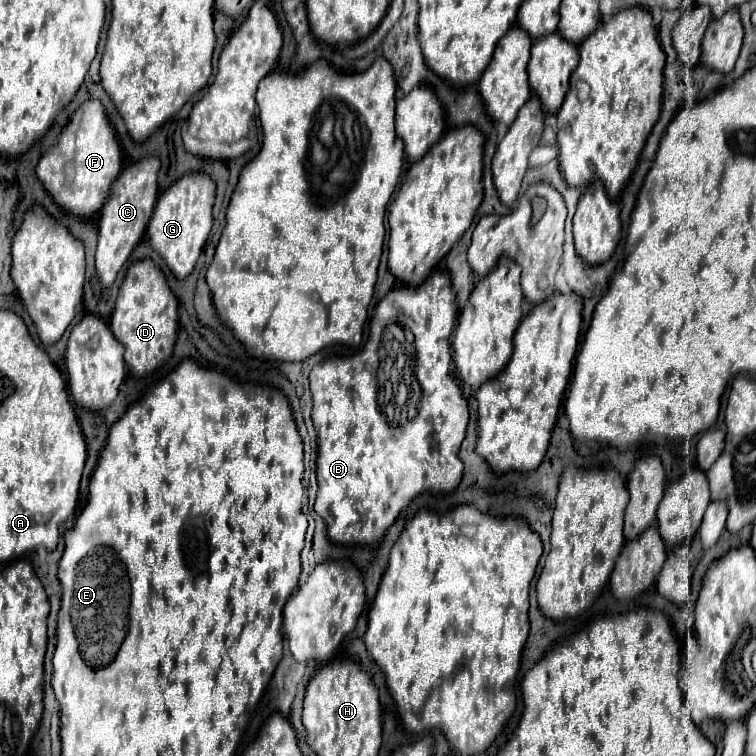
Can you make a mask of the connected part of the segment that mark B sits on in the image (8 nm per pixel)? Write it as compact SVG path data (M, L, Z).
M435 270L421 286L401 286L391 290L375 308L375 314L369 324L369 340L365 342L363 350L349 358L327 358L325 362L317 364L309 374L309 390L313 398L313 424L317 430L319 452L317 452L317 482L319 492L315 500L315 512L325 520L327 534L335 544L355 544L355 546L369 546L381 542L385 530L395 522L399 512L421 492L451 492L461 482L463 464L459 460L459 448L465 440L467 424L469 424L469 406L467 400L451 372L451 346L449 338L457 322L457 302L455 292L451 286L449 272Z

